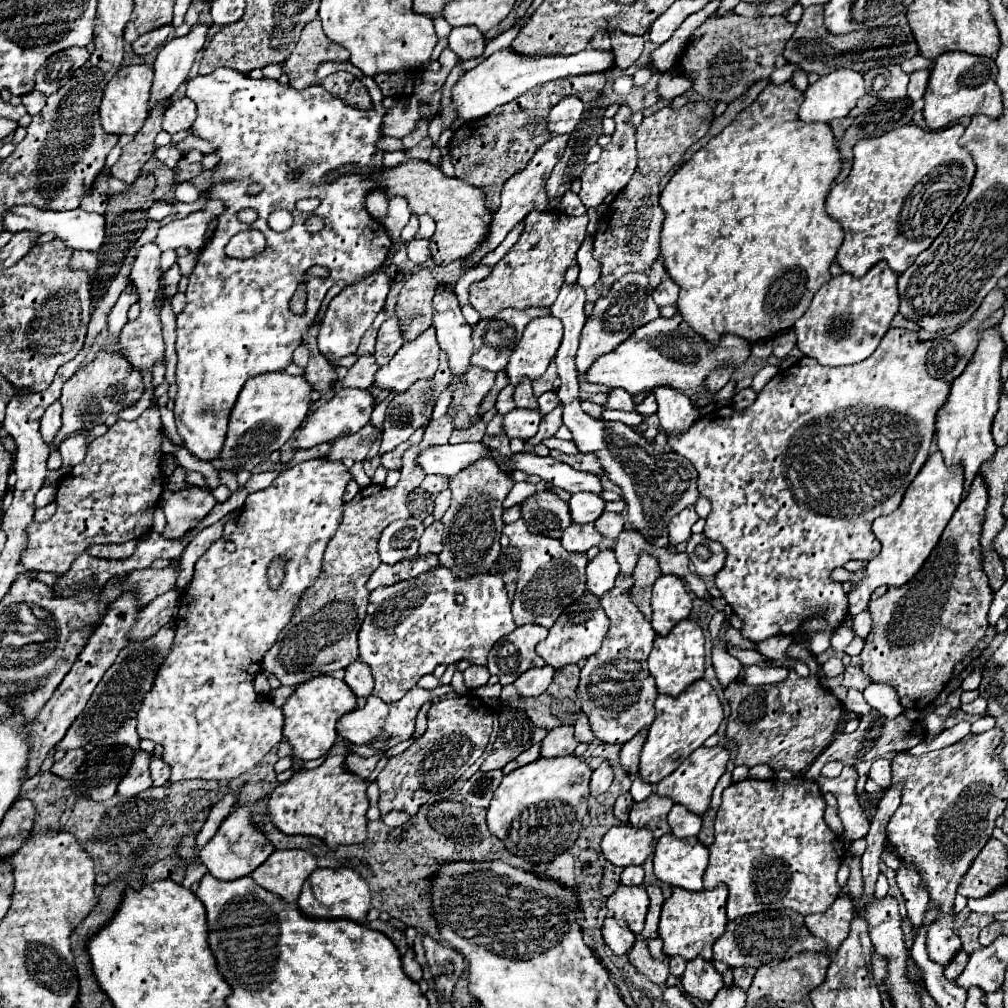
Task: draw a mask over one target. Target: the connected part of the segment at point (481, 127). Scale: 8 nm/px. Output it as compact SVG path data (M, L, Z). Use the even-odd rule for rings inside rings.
M601 72L595 74L583 74L583 76L573 76L573 78L563 78L555 82L547 82L543 86L537 86L535 90L529 90L527 94L515 98L515 102L507 102L499 106L499 110L493 110L487 114L487 118L477 118L471 122L465 122L461 128L455 130L453 140L449 142L449 154L453 156L453 166L455 166L455 176L465 180L471 186L481 188L487 194L487 208L495 212L499 208L499 194L503 184L523 170L527 162L531 160L533 152L551 138L551 132L547 130L543 118L547 116L547 110L557 104L563 96L575 94L583 102L593 102L603 86L605 86L605 76ZM509 140L517 140L517 144L509 150L507 144Z

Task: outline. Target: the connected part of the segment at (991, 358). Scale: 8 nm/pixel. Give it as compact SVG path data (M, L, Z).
M991 326L979 334L979 344L975 354L971 356L971 362L959 374L949 390L949 396L945 404L939 408L937 422L935 422L935 436L937 446L943 452L945 464L963 466L965 474L965 492L969 484L973 482L975 474L979 472L981 464L989 460L995 452L995 442L991 436L991 420L997 412L999 394L1001 394L1001 358L1003 358L1005 342L999 334L997 326Z

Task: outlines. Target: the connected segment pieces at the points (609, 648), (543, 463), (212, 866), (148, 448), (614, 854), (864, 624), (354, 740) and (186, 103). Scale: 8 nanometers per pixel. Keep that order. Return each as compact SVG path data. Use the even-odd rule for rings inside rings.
M619 574L613 590L601 598L601 606L611 620L611 626L603 638L599 652L587 658L579 680L579 700L583 712L589 718L595 738L605 744L625 744L639 730L649 728L655 720L655 698L657 686L647 670L647 656L653 648L655 630L647 618L637 610L637 606L627 598L633 578Z
M517 452L499 462L501 468L505 470L523 470L525 474L537 474L543 480L551 482L557 488L567 490L569 494L577 492L593 492L593 494L603 494L603 486L599 476L587 474L573 470L567 464L561 464L553 460L551 456L537 456L529 452Z
M239 808L239 810L231 812L223 820L223 824L217 830L217 834L199 852L199 858L207 866L209 874L213 874L215 878L219 878L219 880L235 880L235 878L251 874L257 866L261 866L271 856L273 850L275 848L271 846L271 842L267 842L267 838L251 824L249 810L247 808Z
M157 408L145 410L137 420L117 420L107 434L89 444L79 476L67 476L57 488L57 512L47 522L27 526L23 566L37 572L63 574L91 544L113 544L143 538L153 526L153 510L163 492L161 474L161 418Z
M631 824L613 826L601 840L605 858L615 866L639 866L653 854L653 834Z
M869 610L853 616L853 630L859 638L867 638L869 630L871 630L871 616L869 616Z
M450 684L439 686L431 691L415 686L405 694L405 698L401 698L399 702L391 702L391 704L379 700L377 696L369 696L367 704L363 708L355 708L353 712L347 712L345 716L339 718L337 734L343 740L347 740L349 744L353 744L353 746L371 746L375 740L381 740L381 744L385 744L383 750L391 748L391 746L395 746L395 744L399 744L399 742L403 742L403 740L413 736L413 732L415 732L415 716L417 716L419 708L425 702L435 700L435 698L439 698L451 691L453 691L453 688Z
M181 98L173 104L169 104L169 108L165 110L165 118L163 118L163 130L169 134L181 132L181 130L189 130L193 120L197 116L197 108L195 102L191 98Z

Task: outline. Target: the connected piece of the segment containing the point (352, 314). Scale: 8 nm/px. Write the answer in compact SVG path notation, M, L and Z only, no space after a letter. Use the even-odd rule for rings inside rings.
M375 272L373 276L361 280L361 282L353 284L353 286L343 288L329 302L327 312L325 312L325 318L323 318L321 326L319 326L319 336L317 336L319 350L321 350L321 354L329 362L335 362L335 360L345 358L349 354L355 354L361 336L371 326L371 322L375 320L377 312L383 308L385 298L387 298L387 292L389 292L389 278L385 276L385 272Z

